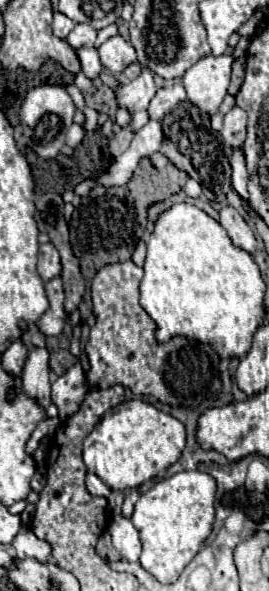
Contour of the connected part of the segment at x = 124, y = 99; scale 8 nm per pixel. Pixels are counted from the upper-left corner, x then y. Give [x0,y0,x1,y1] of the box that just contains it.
[116,68,156,132]

